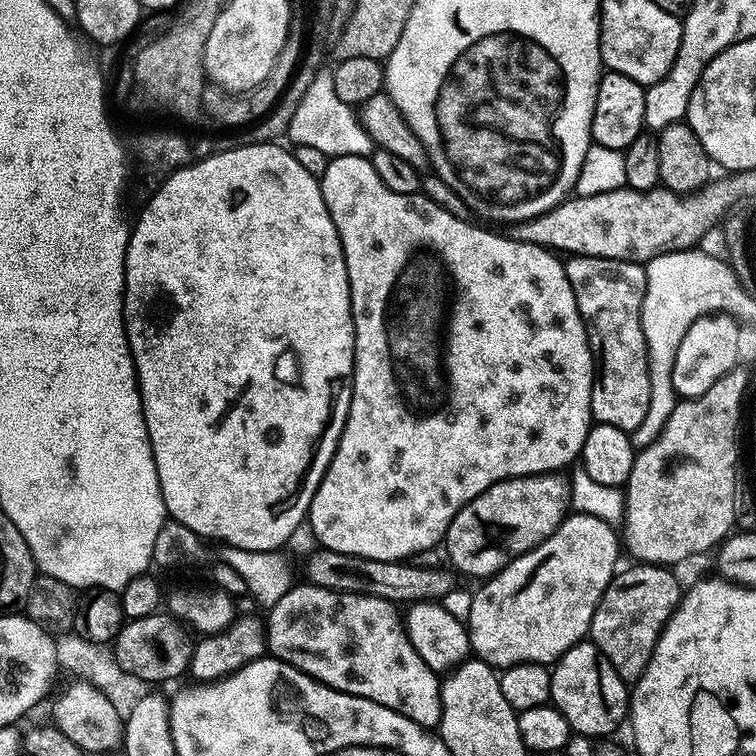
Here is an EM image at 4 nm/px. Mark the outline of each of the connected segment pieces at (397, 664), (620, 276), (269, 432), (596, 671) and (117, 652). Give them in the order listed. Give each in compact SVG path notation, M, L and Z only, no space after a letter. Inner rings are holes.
M301 582L300 585L297 583L295 586L290 587L288 592L283 594L282 598L278 599L276 605L267 609L266 631L268 634L268 652L275 656L277 660L281 660L298 670L302 670L308 676L313 676L321 684L336 688L339 692L361 696L370 702L378 702L378 706L386 706L390 710L394 710L398 714L410 718L410 722L414 722L420 728L427 728L429 730L439 729L440 719L442 718L442 706L440 705L441 677L422 658L418 658L418 654L408 637L408 631L404 628L401 613L396 613L396 610L398 608L395 603L383 600L382 598L370 597L360 593L335 592L332 589L323 589L322 586L307 582Z
M588 257L590 282L598 278L598 336L588 338L592 348L594 375L592 378L592 418L595 423L618 426L618 430L636 434L644 428L644 419L650 410L650 370L648 369L648 347L646 334L642 334L642 298L646 294L645 265L635 260L615 260L614 258Z
M273 142L216 150L211 156L165 176L131 225L124 263L124 329L136 364L136 379L140 381L146 430L167 515L205 541L221 540L224 546L260 552L283 549L296 527L305 523L310 502L340 442L348 417L354 358L350 282L338 230L330 218L330 210L326 210L319 179L310 175L289 149L287 152L280 146Z
M591 642L570 646L562 658L551 665L551 703L566 718L573 733L591 738L608 736L620 723L625 723L630 712L629 685L610 666L610 662Z
M157 614L128 620L117 634L111 651L118 666L126 674L134 674L152 686L160 686L163 680L176 680L188 672L188 663L192 661L193 641L188 641L185 627L168 614Z

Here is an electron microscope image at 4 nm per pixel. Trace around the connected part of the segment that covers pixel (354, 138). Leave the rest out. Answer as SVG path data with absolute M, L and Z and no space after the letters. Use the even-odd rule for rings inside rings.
M321 70L306 90L302 103L294 118L290 118L290 126L286 133L287 139L292 139L293 145L315 146L328 157L334 156L366 156L371 157L374 145L370 134L364 128L363 119L358 115L353 105L342 102L338 93L334 91L334 78L331 71Z

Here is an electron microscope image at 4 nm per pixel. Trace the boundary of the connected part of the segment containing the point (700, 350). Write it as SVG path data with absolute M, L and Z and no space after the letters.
M727 314L703 316L686 330L686 338L682 338L682 346L678 346L678 354L674 354L672 367L672 386L677 397L691 398L706 394L722 374L737 367L738 361L738 332L740 324Z

